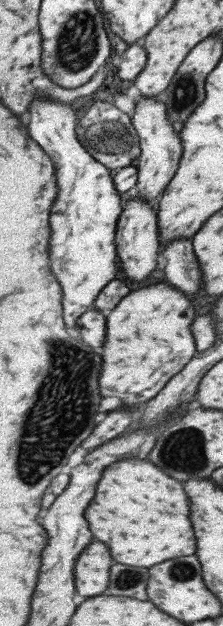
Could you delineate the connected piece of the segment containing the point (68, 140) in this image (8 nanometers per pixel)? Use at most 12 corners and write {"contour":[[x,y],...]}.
{"contour":[[34,98],[28,136],[54,167],[50,270],[68,328],[118,268],[109,169],[70,104]]}

